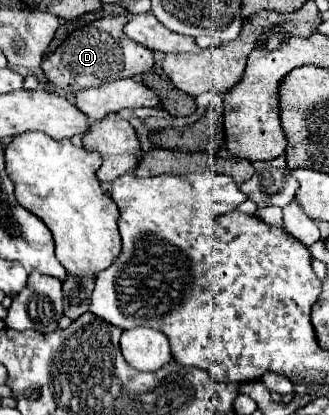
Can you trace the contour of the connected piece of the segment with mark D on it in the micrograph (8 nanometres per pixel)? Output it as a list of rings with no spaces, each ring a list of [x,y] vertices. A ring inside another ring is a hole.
[[[107,16],[69,34],[67,40],[41,64],[47,82],[65,92],[79,92],[117,78],[131,78],[149,72],[153,68],[153,52],[127,38],[123,32],[125,24],[127,16]]]

